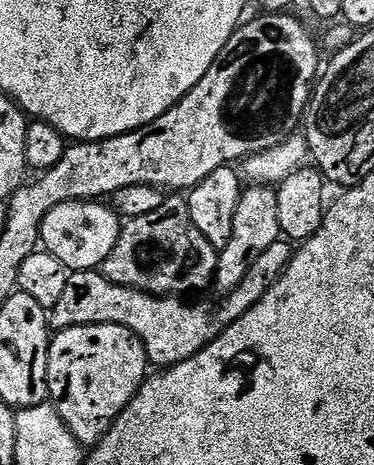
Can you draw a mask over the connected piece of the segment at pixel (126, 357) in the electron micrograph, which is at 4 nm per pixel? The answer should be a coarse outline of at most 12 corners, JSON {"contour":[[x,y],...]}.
{"contour":[[120,325],[57,332],[48,396],[98,446],[148,378]]}

